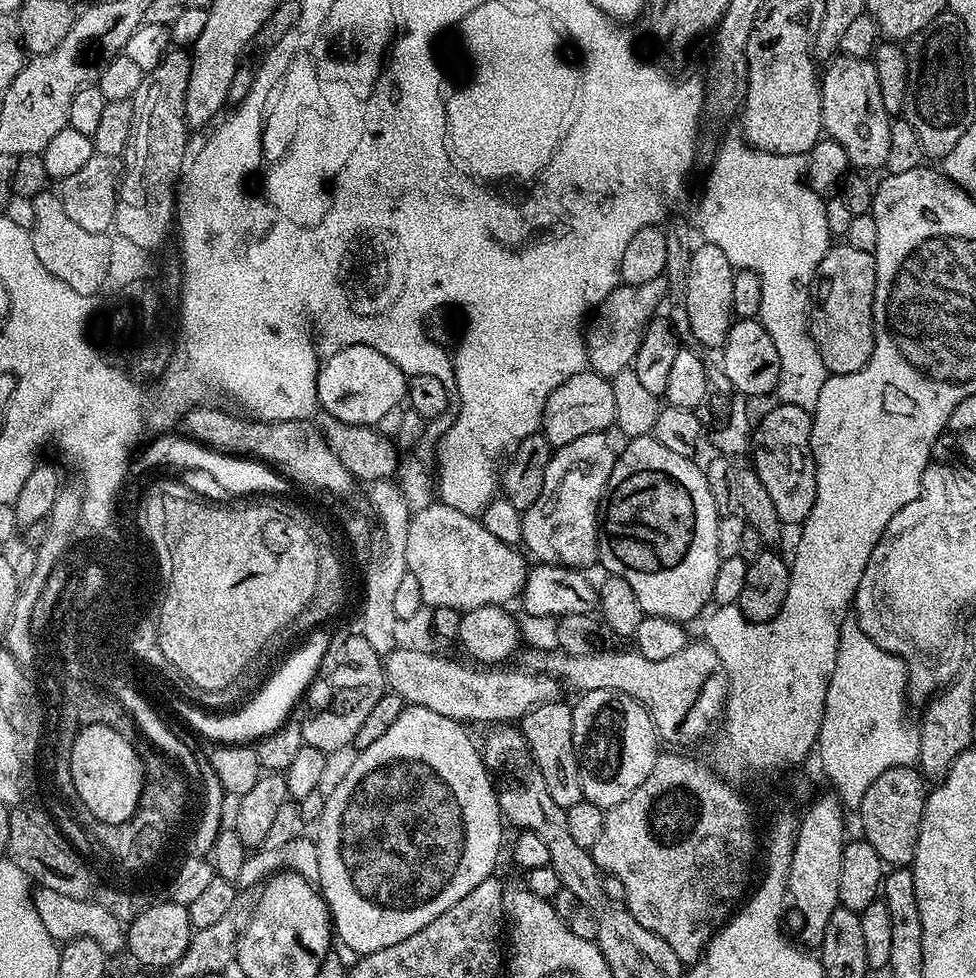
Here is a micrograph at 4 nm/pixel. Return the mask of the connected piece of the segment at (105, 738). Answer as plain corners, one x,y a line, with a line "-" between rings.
113,725
88,728
88,732
76,740
76,752
72,752
72,769
76,771
79,796
84,796
85,802
90,805
91,814
97,812
97,818
102,822
118,820
126,823
135,814
143,790
144,768
137,746
123,737

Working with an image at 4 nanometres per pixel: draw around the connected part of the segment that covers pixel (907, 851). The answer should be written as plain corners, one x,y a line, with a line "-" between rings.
894,766
886,770
886,774
878,774
870,790
862,797
858,809
860,828
863,839
878,850
878,858
882,858
885,865
892,868
907,868
916,857
918,834
922,826
922,814
926,799
925,777
919,767

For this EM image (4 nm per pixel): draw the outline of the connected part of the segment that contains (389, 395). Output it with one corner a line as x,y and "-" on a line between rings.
351,344
320,366
316,379
316,399
319,407
334,418
344,416
344,404
360,406
388,406
389,410
401,407
405,403
408,391
408,380
404,372
386,354
378,354
365,344

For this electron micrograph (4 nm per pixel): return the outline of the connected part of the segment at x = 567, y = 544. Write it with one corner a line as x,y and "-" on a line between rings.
608,432
582,434
582,438
553,451
542,494
522,514
522,544
533,561
577,570
597,563
598,517
618,455
608,438

